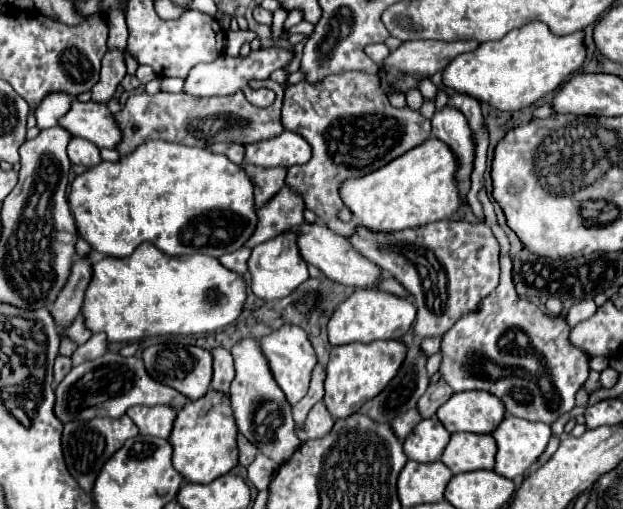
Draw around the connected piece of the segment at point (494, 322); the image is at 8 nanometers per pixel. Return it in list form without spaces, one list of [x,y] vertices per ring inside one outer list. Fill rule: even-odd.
[[[484,186],[478,193],[478,199],[483,207],[486,224],[491,227],[501,245],[501,283],[479,303],[477,311],[463,315],[443,335],[443,363],[439,371],[453,387],[453,391],[489,391],[499,401],[503,401],[507,413],[527,421],[541,421],[551,425],[575,407],[575,393],[589,377],[591,357],[569,343],[571,327],[565,323],[563,315],[551,317],[531,301],[517,297],[511,279],[513,265],[509,257],[509,239],[497,223],[494,207]],[[489,363],[501,367],[501,377],[491,379],[487,373]]]

